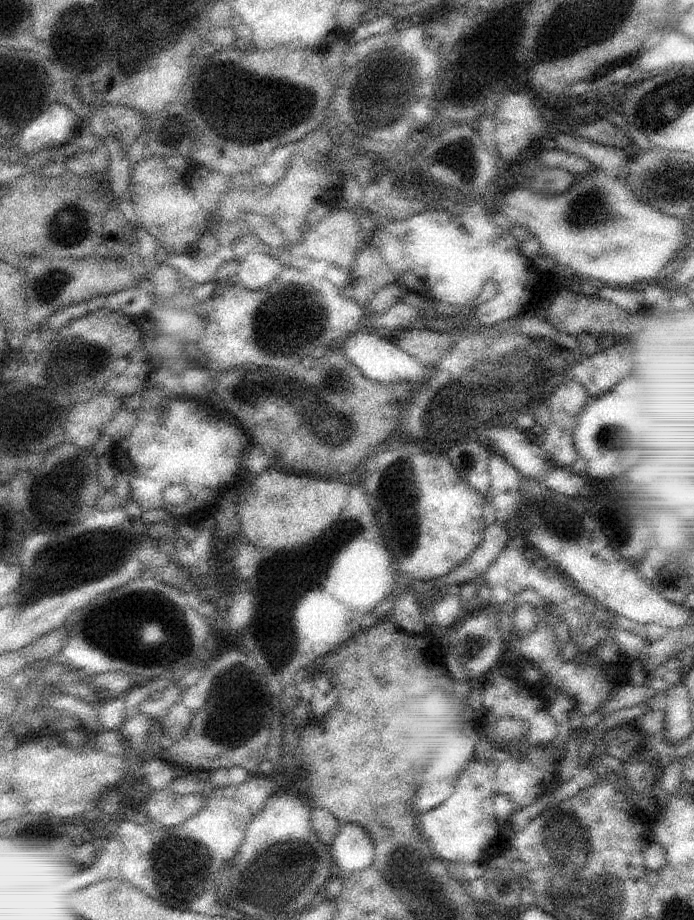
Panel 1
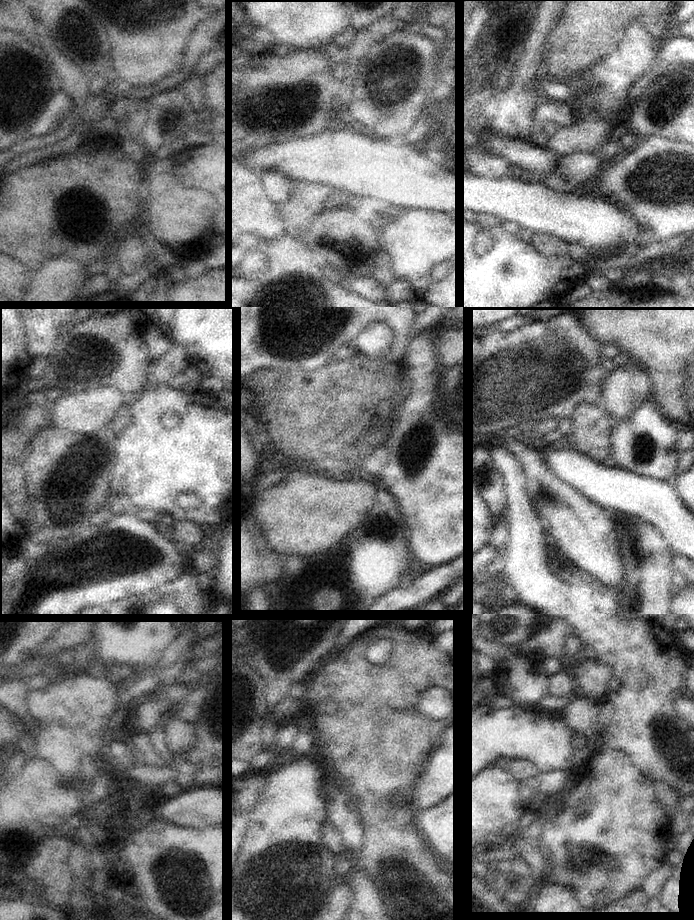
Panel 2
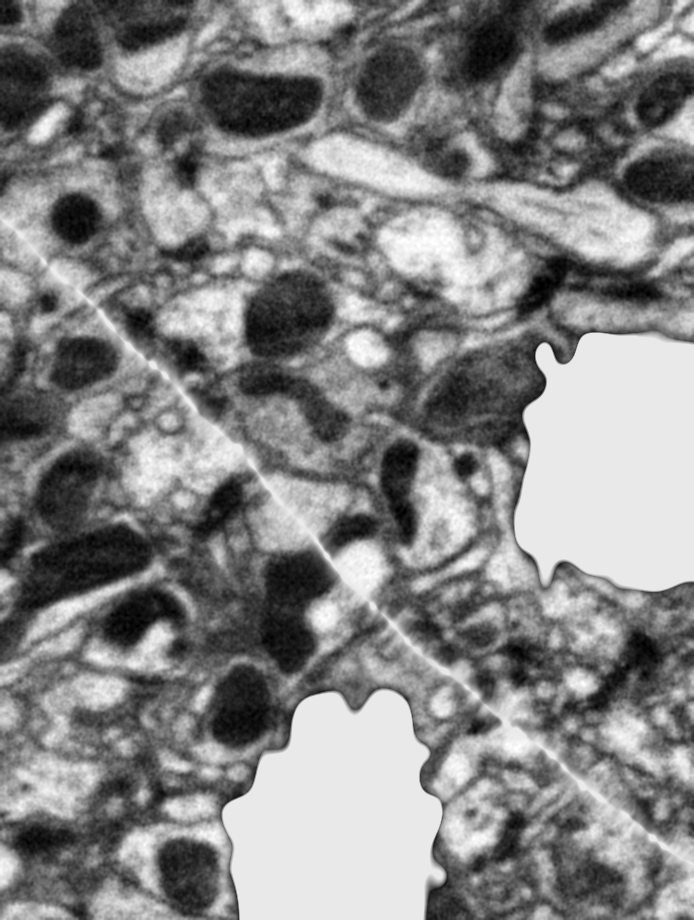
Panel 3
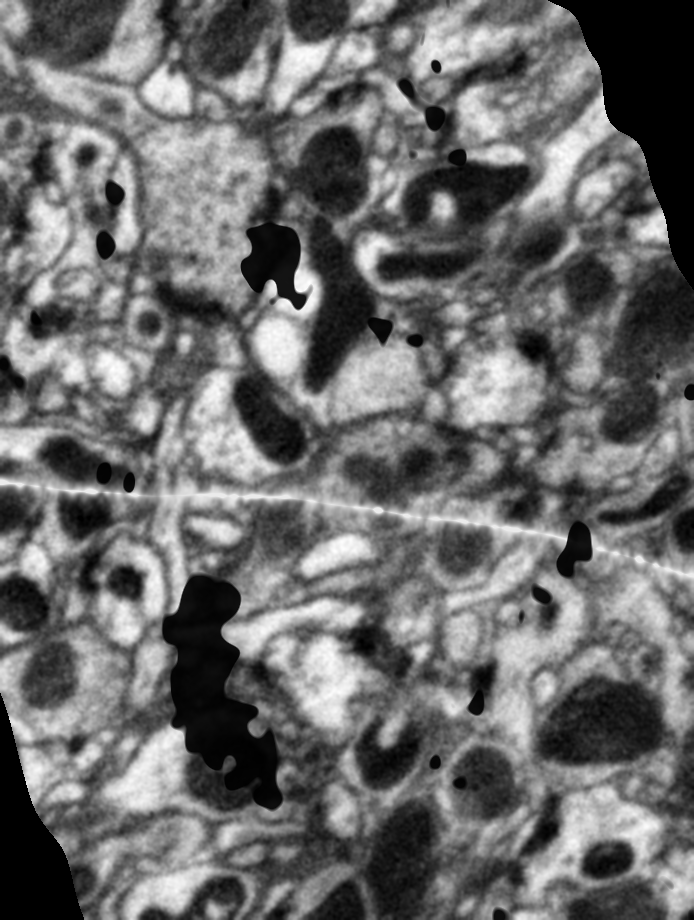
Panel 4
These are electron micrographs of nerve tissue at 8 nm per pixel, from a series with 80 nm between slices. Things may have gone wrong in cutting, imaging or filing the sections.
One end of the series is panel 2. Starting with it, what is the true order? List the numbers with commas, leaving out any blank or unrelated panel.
2, 3, 1, 4

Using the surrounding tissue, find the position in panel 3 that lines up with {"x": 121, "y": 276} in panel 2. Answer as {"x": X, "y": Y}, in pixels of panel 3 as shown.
{"x": 124, "y": 279}

